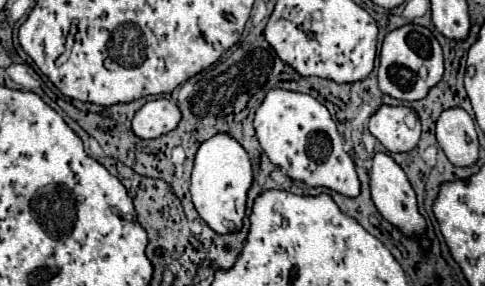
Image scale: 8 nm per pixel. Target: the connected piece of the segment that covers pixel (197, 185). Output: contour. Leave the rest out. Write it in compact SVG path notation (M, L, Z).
M220 133L200 145L196 159L194 159L190 193L192 193L192 203L198 215L208 223L212 231L226 235L228 233L226 225L236 225L236 229L242 229L252 179L254 177L252 177L250 157L242 149L242 145L230 135Z

